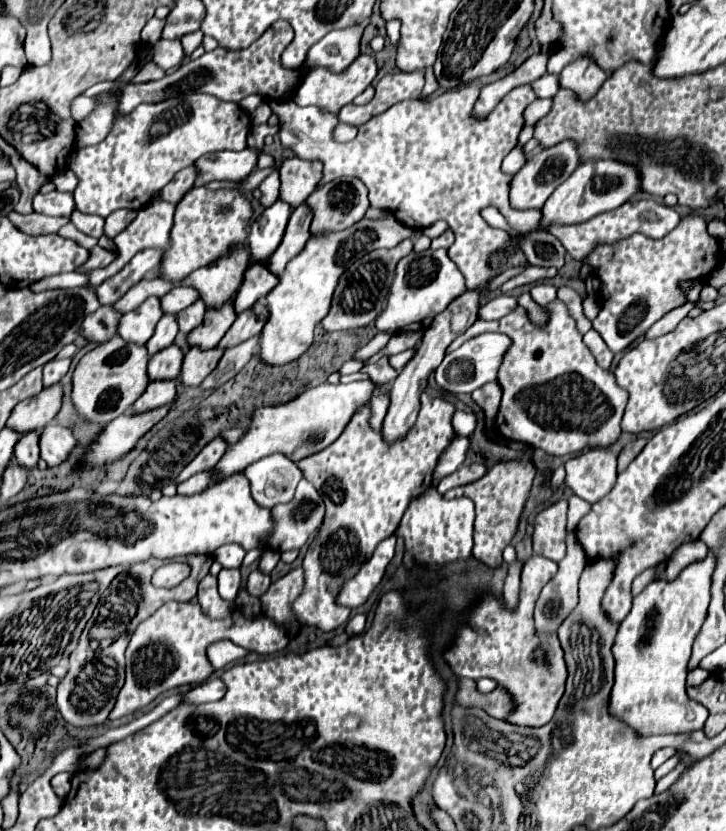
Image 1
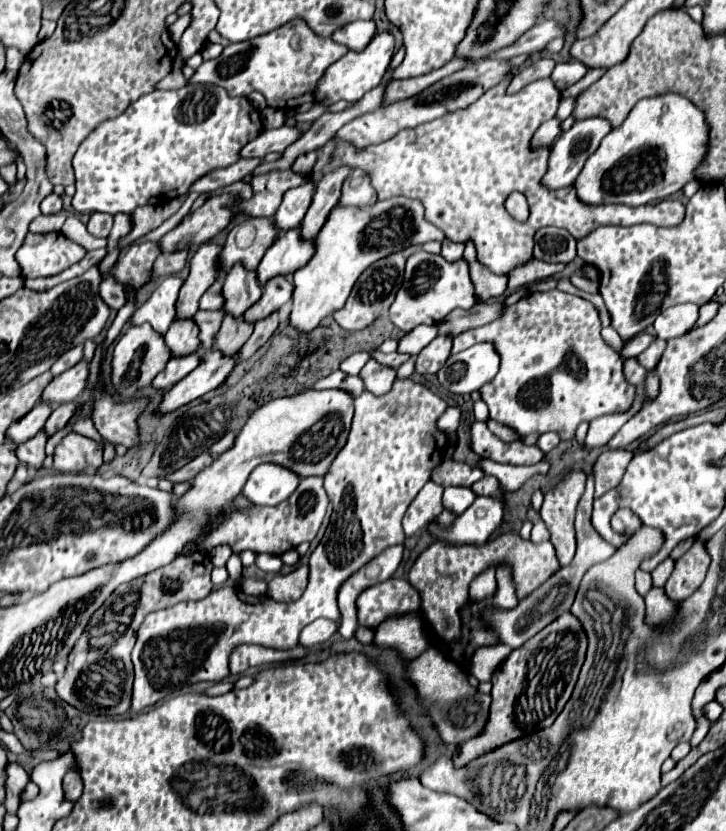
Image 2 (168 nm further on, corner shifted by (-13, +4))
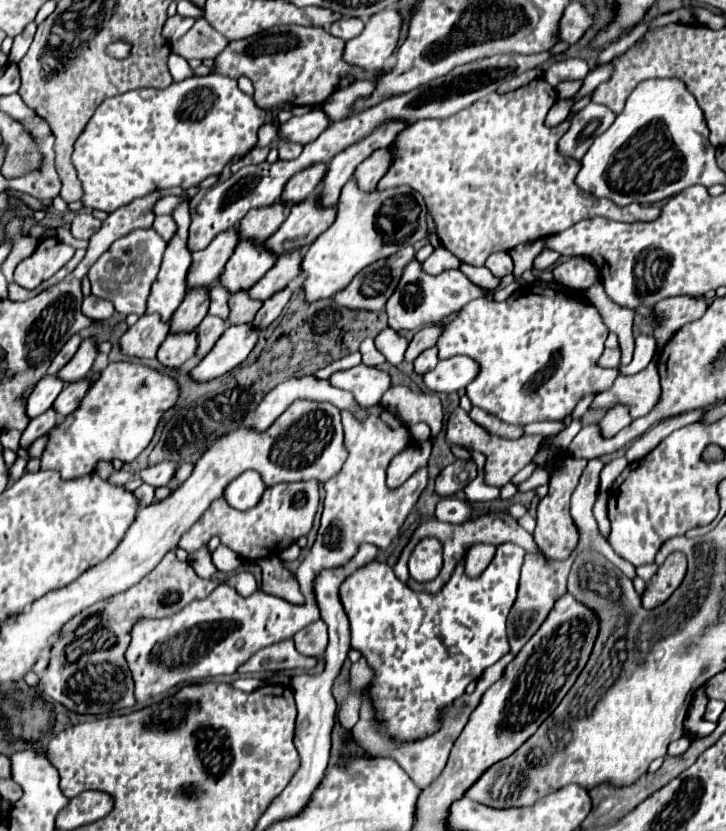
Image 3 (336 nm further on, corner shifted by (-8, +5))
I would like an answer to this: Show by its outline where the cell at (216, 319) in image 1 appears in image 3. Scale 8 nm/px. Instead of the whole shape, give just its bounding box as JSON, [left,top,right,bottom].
[221,240,277,294]

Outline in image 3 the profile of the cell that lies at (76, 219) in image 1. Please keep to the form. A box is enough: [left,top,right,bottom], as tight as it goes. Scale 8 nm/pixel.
[71,212,101,240]

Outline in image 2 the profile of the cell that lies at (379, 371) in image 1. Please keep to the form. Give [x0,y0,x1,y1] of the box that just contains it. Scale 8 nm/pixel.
[360,359,396,395]

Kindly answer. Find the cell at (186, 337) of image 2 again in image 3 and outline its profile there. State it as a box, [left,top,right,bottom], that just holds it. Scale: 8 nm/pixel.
[171,286,211,332]

